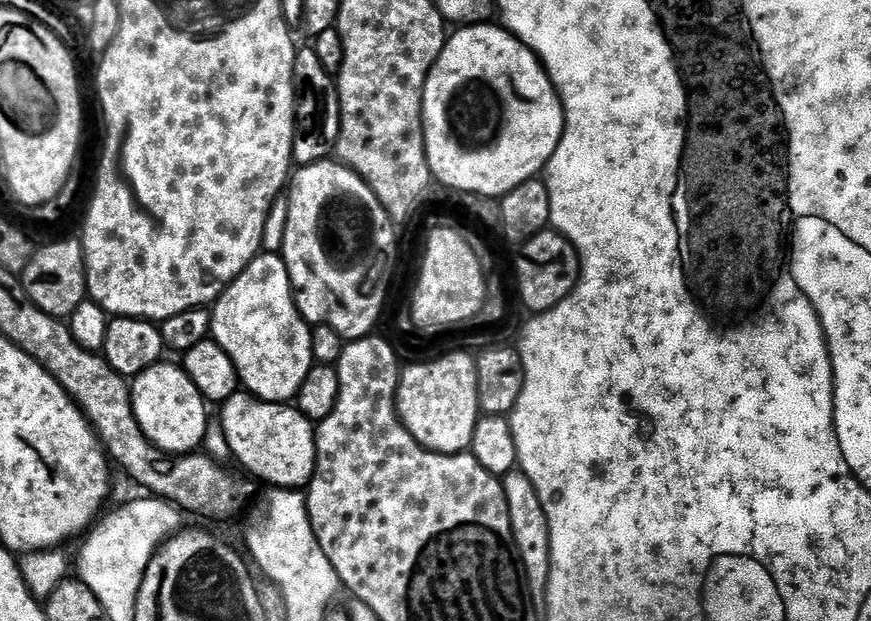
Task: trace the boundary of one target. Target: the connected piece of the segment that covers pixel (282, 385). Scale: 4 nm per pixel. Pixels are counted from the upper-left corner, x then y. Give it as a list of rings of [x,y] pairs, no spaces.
[[[261,254],[255,255],[251,258],[251,260],[249,260],[246,267],[244,267],[239,275],[236,276],[236,279],[233,280],[231,284],[229,284],[227,288],[225,288],[224,291],[220,293],[215,302],[211,305],[210,311],[212,311],[212,314],[211,316],[210,314],[208,316],[208,332],[211,336],[211,339],[213,340],[213,343],[219,345],[219,347],[227,354],[228,359],[231,361],[233,368],[236,371],[237,381],[243,386],[243,389],[248,392],[249,395],[254,396],[256,399],[260,399],[262,401],[270,401],[272,404],[287,403],[288,401],[295,399],[298,388],[303,382],[306,371],[306,366],[305,364],[303,365],[303,362],[304,358],[307,359],[307,356],[310,352],[309,347],[305,345],[305,342],[307,341],[307,338],[310,334],[310,332],[307,332],[307,330],[309,331],[310,328],[307,324],[307,321],[304,320],[304,318],[295,308],[295,303],[291,299],[281,299],[284,292],[287,293],[288,290],[288,272],[285,270],[283,259],[276,254],[273,254],[273,256],[270,254],[264,254],[262,256],[260,255]]]

